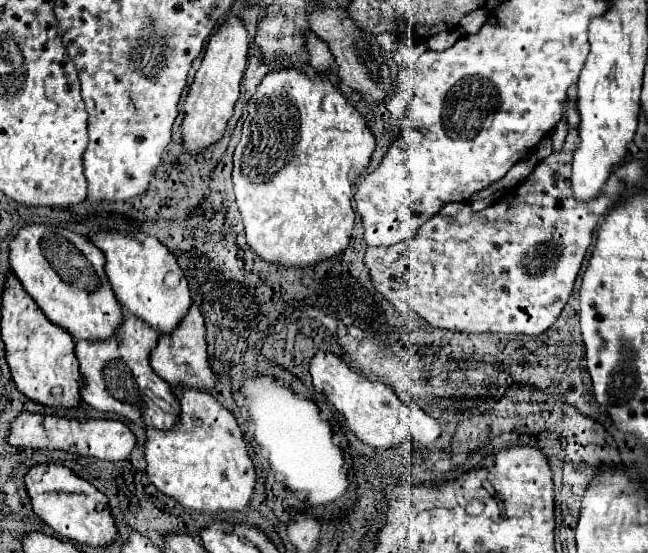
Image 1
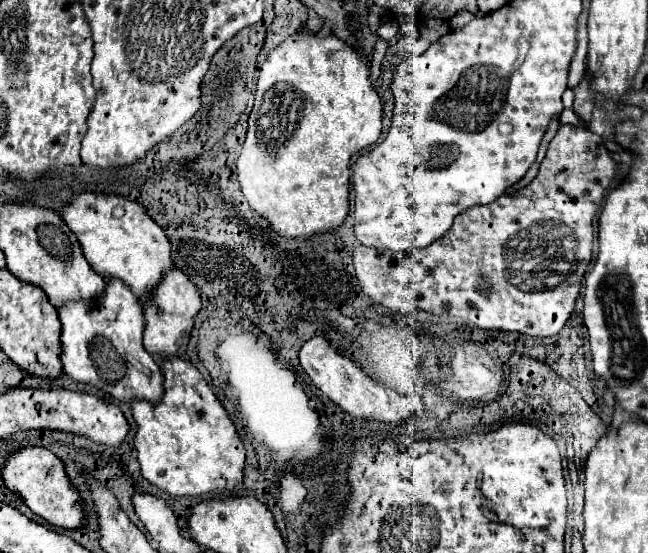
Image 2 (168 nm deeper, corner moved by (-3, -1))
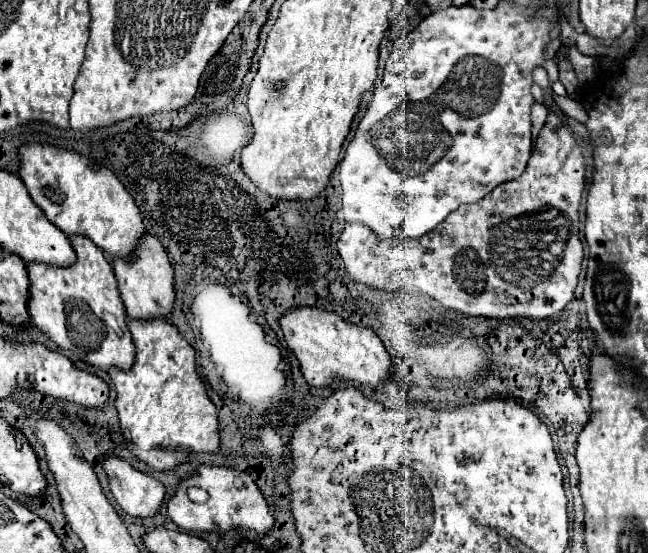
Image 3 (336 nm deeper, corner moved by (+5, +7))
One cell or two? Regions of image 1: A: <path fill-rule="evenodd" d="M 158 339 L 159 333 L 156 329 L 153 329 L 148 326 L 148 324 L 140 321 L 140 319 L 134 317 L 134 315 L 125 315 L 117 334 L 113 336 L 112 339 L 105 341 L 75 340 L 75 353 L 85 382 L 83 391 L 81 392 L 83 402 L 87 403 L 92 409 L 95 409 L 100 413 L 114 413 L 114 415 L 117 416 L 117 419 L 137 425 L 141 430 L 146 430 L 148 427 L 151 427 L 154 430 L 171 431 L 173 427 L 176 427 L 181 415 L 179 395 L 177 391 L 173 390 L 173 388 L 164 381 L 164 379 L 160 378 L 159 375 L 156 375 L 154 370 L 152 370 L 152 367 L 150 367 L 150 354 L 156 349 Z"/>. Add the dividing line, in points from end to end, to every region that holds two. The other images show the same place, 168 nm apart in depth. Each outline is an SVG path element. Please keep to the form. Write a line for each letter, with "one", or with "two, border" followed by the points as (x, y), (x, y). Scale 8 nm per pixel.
A: one

